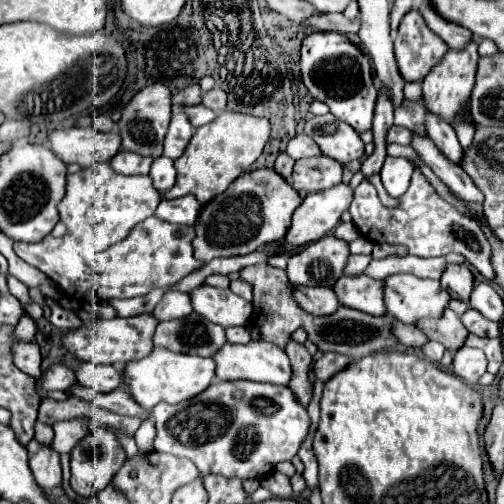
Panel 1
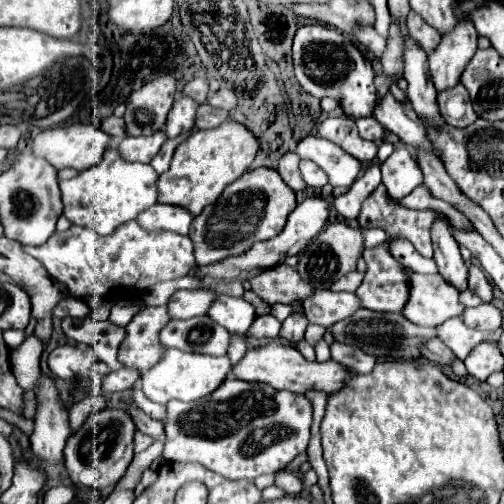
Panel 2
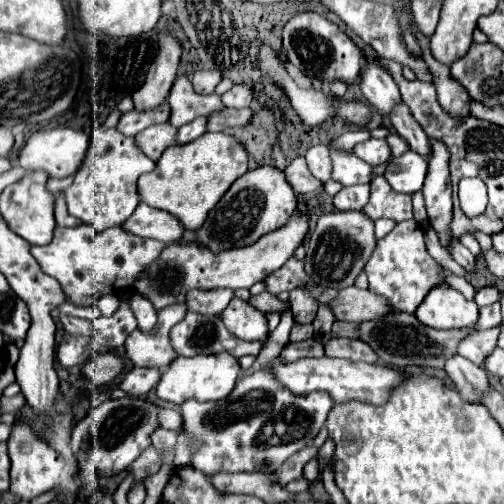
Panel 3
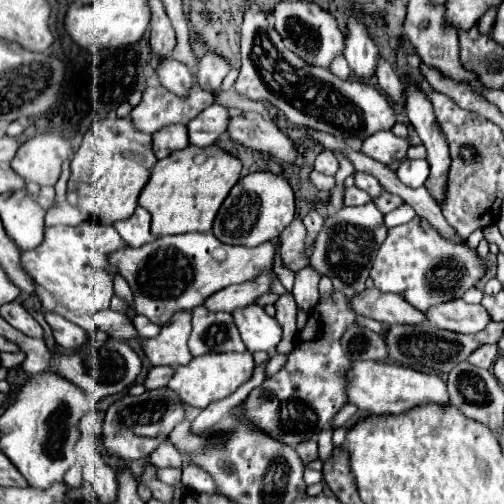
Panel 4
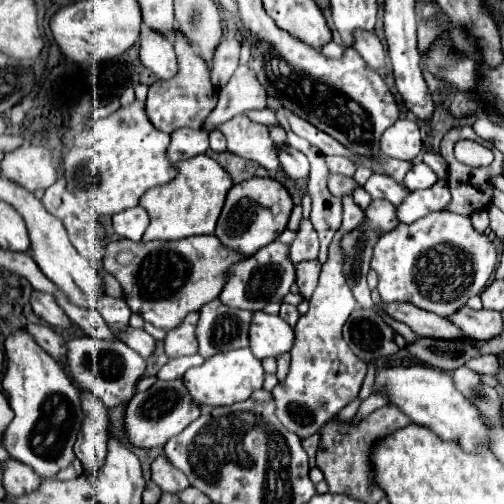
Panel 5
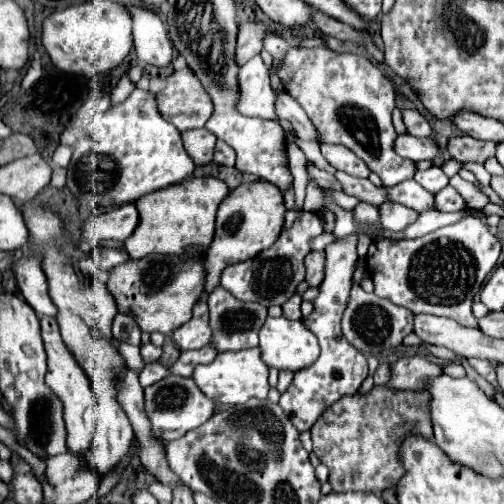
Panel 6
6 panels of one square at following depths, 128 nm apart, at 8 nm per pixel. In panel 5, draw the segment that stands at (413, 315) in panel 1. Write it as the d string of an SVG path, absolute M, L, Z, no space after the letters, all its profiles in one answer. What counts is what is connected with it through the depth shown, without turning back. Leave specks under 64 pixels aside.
M468 306L460 308L460 312L448 316L448 320L452 324L456 324L456 328L460 328L466 336L478 338L478 340L486 340L496 336L498 332L502 332L502 318L500 312L494 310L472 310Z

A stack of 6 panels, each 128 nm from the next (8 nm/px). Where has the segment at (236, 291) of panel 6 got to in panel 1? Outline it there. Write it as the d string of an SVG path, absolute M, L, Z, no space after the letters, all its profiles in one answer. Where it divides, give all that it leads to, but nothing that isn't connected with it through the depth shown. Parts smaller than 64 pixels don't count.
M168 290L162 300L156 304L154 308L154 316L156 320L174 320L174 318L182 318L182 316L188 316L192 312L192 304L190 304L190 298L188 294L184 292L178 292L178 290Z

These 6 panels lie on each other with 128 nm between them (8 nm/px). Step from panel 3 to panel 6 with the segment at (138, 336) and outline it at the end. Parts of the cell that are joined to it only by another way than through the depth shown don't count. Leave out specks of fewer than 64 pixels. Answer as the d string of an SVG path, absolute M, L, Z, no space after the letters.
M200 300L192 310L192 318L176 332L172 332L170 338L180 352L186 352L186 350L198 350L208 346L210 334L212 332L208 328L208 306L204 300Z

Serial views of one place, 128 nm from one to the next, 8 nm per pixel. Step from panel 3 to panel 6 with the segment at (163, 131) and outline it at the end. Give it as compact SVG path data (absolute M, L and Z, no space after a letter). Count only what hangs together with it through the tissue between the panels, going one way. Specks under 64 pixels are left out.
M206 128L188 130L182 134L182 144L184 144L188 156L192 156L196 166L204 166L204 164L212 162L214 142L216 142L216 136L212 136L212 132L208 132Z

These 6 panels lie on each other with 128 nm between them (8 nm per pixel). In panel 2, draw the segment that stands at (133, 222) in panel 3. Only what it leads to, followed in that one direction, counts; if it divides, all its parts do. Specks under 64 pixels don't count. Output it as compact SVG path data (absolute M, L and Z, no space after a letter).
M154 204L136 218L146 230L172 230L178 234L188 234L190 220L184 208L168 208L166 204Z

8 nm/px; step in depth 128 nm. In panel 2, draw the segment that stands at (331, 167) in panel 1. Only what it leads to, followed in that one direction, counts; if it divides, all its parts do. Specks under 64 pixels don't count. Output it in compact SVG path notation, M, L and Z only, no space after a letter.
M300 160L300 172L302 172L302 180L306 188L310 190L324 188L328 184L328 176L324 176L324 170L312 160Z

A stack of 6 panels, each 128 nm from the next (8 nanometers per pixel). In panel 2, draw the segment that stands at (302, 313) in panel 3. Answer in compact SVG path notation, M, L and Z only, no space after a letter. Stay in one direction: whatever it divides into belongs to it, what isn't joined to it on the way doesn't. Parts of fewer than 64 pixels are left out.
M292 314L288 316L284 322L282 322L282 328L280 328L280 338L288 340L290 344L296 344L300 340L304 340L304 330L308 326L308 320L300 314Z

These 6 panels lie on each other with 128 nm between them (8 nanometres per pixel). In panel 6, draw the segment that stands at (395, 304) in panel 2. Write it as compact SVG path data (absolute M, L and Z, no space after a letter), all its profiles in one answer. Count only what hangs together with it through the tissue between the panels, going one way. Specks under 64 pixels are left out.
M466 216L452 226L438 228L420 238L372 242L366 254L366 266L374 280L374 294L380 298L388 298L414 314L446 316L454 318L462 326L476 328L472 302L496 266L498 256L498 238L490 234L482 220Z

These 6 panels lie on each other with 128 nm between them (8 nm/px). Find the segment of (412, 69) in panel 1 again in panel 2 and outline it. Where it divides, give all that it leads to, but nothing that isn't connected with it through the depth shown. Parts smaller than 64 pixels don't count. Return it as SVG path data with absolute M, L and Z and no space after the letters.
M416 12L408 14L406 28L408 34L412 34L412 40L416 40L416 44L420 44L420 48L424 48L426 54L434 52L436 44L440 44L440 34L432 26L428 26Z

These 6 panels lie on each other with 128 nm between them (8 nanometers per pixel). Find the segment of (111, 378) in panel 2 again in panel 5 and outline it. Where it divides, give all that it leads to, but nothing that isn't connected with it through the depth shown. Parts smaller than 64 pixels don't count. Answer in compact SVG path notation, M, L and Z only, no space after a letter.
M194 354L194 356L186 356L186 358L176 358L176 360L168 360L168 364L164 364L158 370L158 380L178 380L182 378L182 374L192 368L192 366L200 366L204 362L202 356Z

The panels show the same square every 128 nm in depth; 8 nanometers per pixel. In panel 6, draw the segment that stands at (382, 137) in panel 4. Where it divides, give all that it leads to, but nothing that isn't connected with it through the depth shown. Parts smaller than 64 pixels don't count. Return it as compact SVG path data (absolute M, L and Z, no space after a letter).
M410 132L398 134L394 148L396 148L396 152L398 152L402 158L408 158L408 160L412 160L412 162L432 160L432 158L436 158L436 154L438 154L438 148L436 148L434 140L430 140L430 138L416 138L416 136L412 136Z

